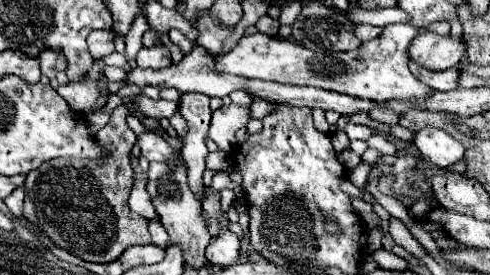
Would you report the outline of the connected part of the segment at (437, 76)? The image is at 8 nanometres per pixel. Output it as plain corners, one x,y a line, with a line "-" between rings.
409,61
409,71
417,79
421,79
421,83
425,83
437,91
451,91
457,87
457,67
451,67
447,71
431,71
415,61

